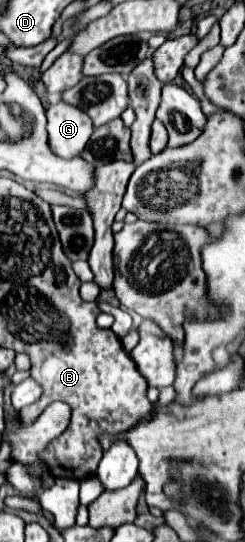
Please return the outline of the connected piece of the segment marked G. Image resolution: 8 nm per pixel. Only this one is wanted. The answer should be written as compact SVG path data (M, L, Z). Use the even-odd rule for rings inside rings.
M64 102L52 104L46 110L46 116L48 116L48 126L46 126L46 130L48 130L48 146L52 148L52 152L56 152L56 156L66 158L66 160L70 160L72 156L80 156L84 146L90 140L92 130L94 130L90 116L86 116L80 108L74 108L74 106L64 104Z

